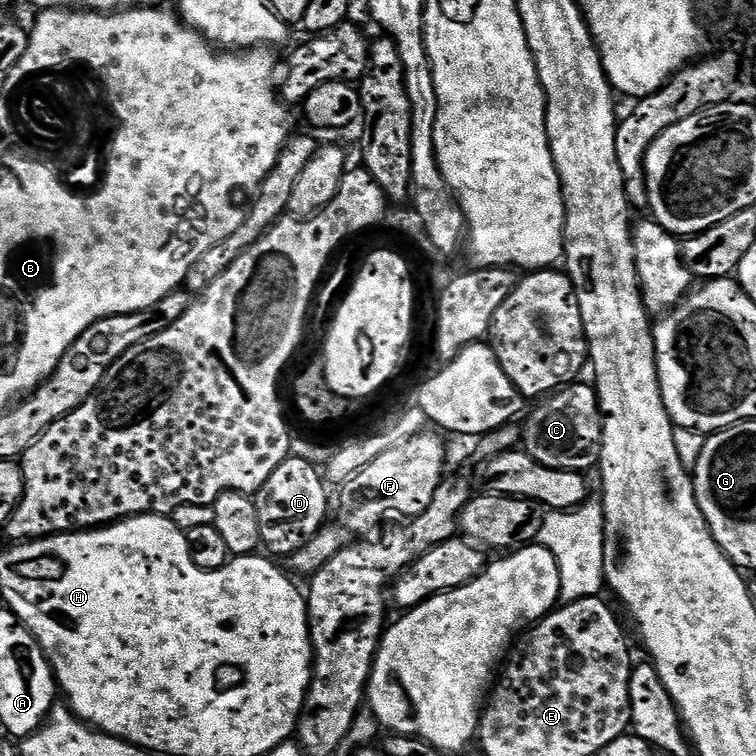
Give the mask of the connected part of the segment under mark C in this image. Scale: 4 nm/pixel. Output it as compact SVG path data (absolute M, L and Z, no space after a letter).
M573 382L541 399L532 413L529 411L528 425L522 428L523 451L531 454L542 466L550 466L554 470L570 470L587 473L587 468L595 469L600 463L600 447L604 437L604 415L600 413L600 399L596 397L596 389L591 383Z

